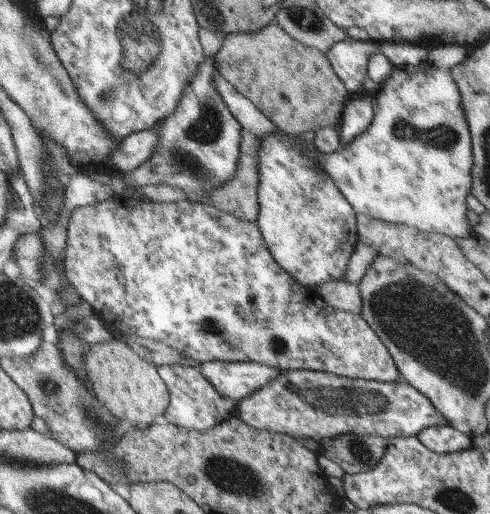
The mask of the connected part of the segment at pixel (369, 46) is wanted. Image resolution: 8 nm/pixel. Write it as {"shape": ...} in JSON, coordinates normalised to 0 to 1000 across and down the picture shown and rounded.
{"shape":[[[710,72],[682,86],[665,109],[702,169],[731,185],[745,181],[741,160],[751,148],[755,109],[771,99],[773,88],[759,78],[733,82]]]}

